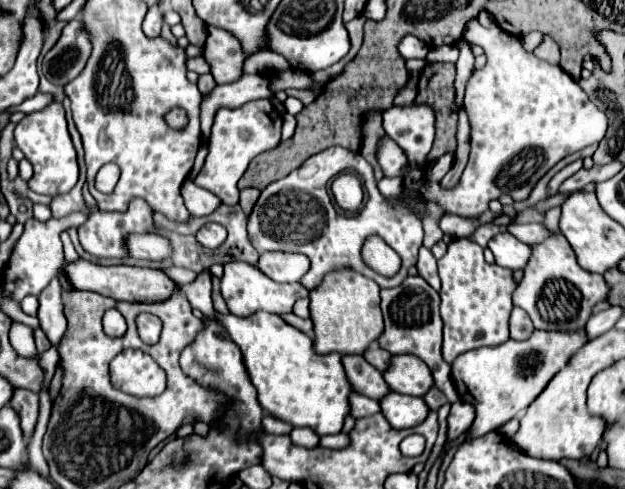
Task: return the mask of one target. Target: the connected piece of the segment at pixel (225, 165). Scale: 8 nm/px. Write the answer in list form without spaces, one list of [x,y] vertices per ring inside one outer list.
[[[255,100],[247,102],[241,108],[219,108],[215,114],[215,122],[211,128],[209,138],[209,154],[205,158],[205,164],[197,178],[193,180],[197,186],[213,192],[223,204],[233,206],[239,200],[239,188],[237,182],[243,176],[245,168],[249,166],[251,158],[257,154],[271,150],[281,140],[281,124],[279,112],[273,108],[271,100]]]

